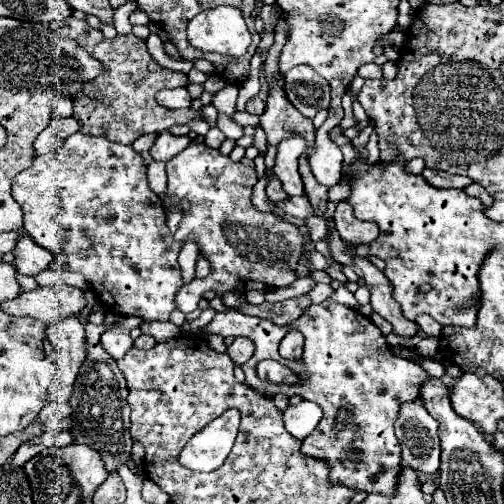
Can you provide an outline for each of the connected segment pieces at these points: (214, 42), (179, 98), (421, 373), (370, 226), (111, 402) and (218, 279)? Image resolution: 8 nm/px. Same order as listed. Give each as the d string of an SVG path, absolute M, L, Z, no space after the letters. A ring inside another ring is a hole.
M217 6L197 14L187 26L187 38L197 50L225 56L243 56L251 42L245 18L233 6Z
M187 88L159 90L155 98L157 98L157 102L163 104L165 108L189 108L189 106L191 106L191 96L189 96Z
M331 300L311 304L297 320L285 326L277 326L269 318L247 316L237 308L225 308L217 312L215 318L199 332L219 336L247 336L255 344L255 354L251 356L251 360L243 364L245 382L249 382L255 390L265 394L281 392L289 398L301 396L321 406L323 420L313 430L309 440L303 440L301 452L307 452L307 456L327 460L331 468L331 480L349 484L349 488L363 490L369 494L395 492L395 480L401 468L401 448L393 434L395 416L399 412L401 402L415 400L419 396L419 386L429 378L429 374L419 364L391 352L391 346L385 342L385 336L369 318L365 318L349 306L335 304ZM289 330L299 330L305 336L301 362L279 356L279 342ZM265 358L273 358L289 367L299 376L299 382L263 382L257 376L255 366ZM341 406L353 412L353 420L347 424L345 430L335 432L335 412Z
M347 202L337 204L333 218L335 218L335 230L347 244L371 244L379 236L379 226L373 222L357 220Z
M107 314L103 326L85 324L85 340L89 344L87 358L83 362L83 368L79 370L79 376L73 386L71 394L71 436L79 444L87 444L95 448L105 462L105 468L109 472L117 470L119 464L125 464L131 456L131 436L129 436L129 404L127 404L127 384L117 368L117 362L101 348L99 336L107 330L111 322L119 320L117 314Z
M191 144L177 156L167 162L167 192L177 200L187 198L189 210L185 210L185 218L175 232L179 242L197 240L201 254L211 262L211 276L201 278L207 284L197 284L197 280L183 284L179 296L183 300L175 300L181 312L191 312L199 304L199 294L203 290L215 290L219 296L229 290L269 290L289 286L295 280L295 266L303 254L303 244L309 240L307 230L299 230L281 218L259 212L251 204L251 190L257 182L257 174L253 168L245 164L233 162L229 156L221 156L219 150L213 150L205 144Z

